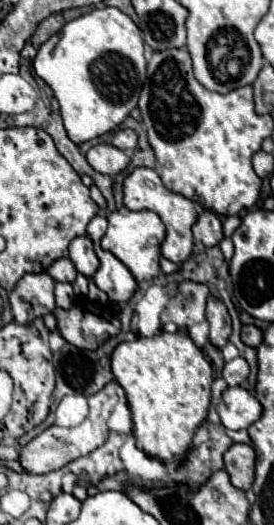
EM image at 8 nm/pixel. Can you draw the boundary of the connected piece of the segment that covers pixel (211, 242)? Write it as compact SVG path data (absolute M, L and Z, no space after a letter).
M200 211L192 231L194 231L194 239L200 241L204 247L214 247L224 239L222 223L212 211Z

